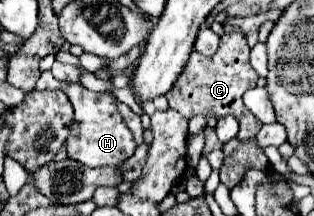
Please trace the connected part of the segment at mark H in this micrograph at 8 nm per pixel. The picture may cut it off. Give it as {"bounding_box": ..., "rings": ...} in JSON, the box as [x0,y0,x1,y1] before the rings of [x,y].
{"bounding_box":[35,71,137,168],"rings":[[[43,71],[41,78],[35,84],[35,90],[51,90],[51,92],[63,90],[71,98],[71,104],[75,108],[75,120],[71,126],[71,136],[67,138],[69,158],[73,158],[85,166],[97,168],[97,166],[115,166],[115,164],[127,160],[135,152],[137,144],[133,140],[131,130],[125,126],[123,118],[115,110],[113,94],[91,92],[79,82],[61,82],[61,80],[55,79],[50,71]]]}

